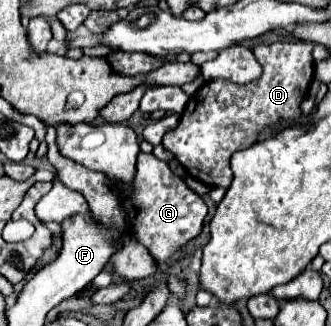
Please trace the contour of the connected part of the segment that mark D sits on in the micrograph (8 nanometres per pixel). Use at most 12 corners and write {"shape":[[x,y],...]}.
{"shape":[[313,44],[253,48],[259,80],[205,82],[163,146],[229,188],[229,158],[297,120]]}

